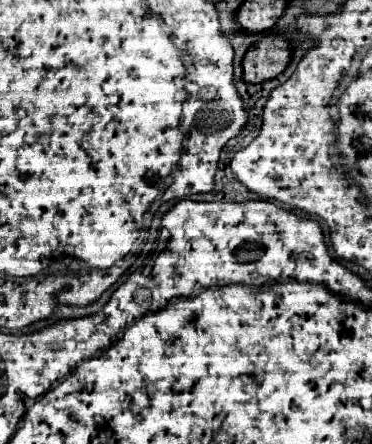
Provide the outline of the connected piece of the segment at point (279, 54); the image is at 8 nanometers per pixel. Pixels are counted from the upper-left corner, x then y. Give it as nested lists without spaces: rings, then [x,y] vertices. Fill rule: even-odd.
[[[281,36],[259,38],[243,56],[243,80],[261,84],[285,70],[291,58],[291,46]]]

